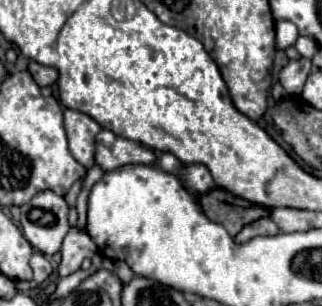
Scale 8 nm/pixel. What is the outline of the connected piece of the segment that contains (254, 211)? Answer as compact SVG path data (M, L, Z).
M214 188L200 198L204 214L212 220L222 224L230 236L236 236L246 224L264 218L268 214L266 208L250 204L244 198L238 198L222 188Z

